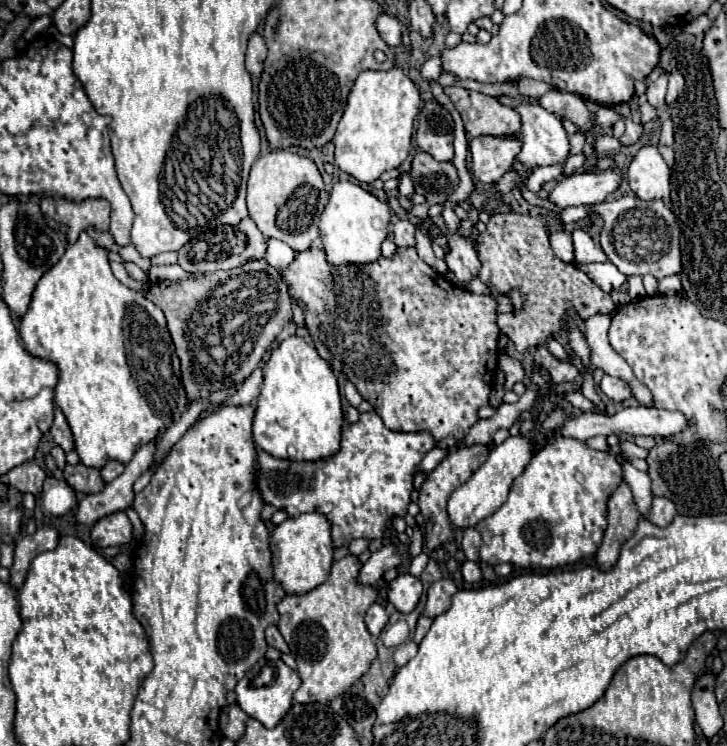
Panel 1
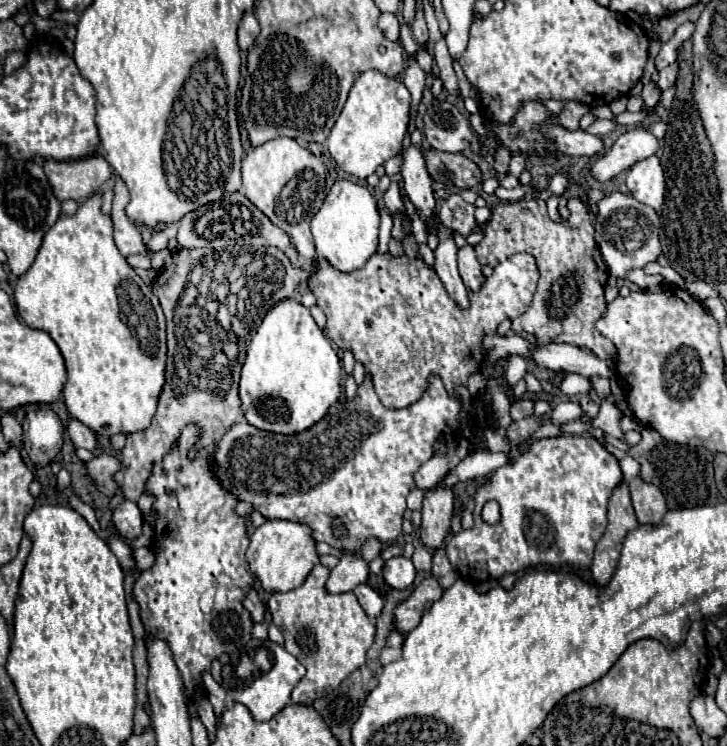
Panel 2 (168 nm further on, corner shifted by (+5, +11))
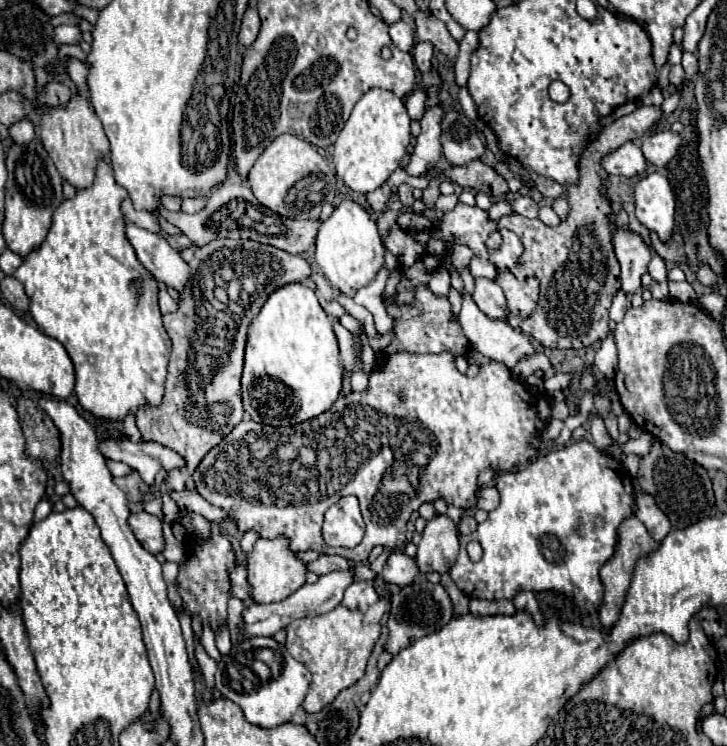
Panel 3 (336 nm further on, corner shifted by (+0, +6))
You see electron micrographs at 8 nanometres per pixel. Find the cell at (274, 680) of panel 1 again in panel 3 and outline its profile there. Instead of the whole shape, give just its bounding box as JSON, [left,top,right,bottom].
[215,638,311,728]

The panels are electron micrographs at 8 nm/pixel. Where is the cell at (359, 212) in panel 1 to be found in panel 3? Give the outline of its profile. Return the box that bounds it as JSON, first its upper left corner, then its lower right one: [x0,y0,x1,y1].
[315,200,385,296]

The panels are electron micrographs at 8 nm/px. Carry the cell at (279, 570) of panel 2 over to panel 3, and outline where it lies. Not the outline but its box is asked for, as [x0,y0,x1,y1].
[247,536,307,604]

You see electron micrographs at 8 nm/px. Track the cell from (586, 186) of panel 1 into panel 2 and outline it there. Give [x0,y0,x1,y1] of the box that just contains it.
[592,127,660,181]

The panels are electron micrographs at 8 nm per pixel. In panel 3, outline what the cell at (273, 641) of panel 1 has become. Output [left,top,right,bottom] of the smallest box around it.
[231,564,251,600]

